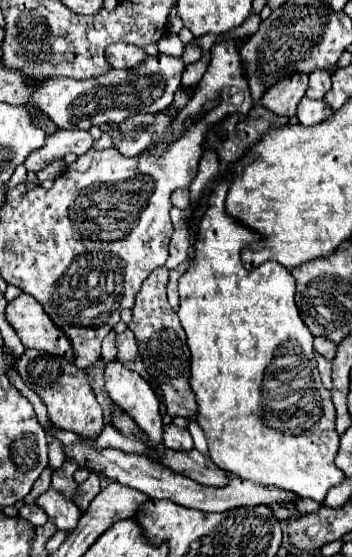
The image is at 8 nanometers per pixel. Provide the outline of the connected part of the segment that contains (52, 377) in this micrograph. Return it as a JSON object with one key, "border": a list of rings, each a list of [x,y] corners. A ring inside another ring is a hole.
{"border":[[[25,350],[17,360],[17,372],[23,382],[45,402],[51,422],[61,430],[71,430],[87,438],[95,438],[103,428],[103,412],[95,400],[87,372],[69,364],[61,356],[53,356],[41,350]]]}

